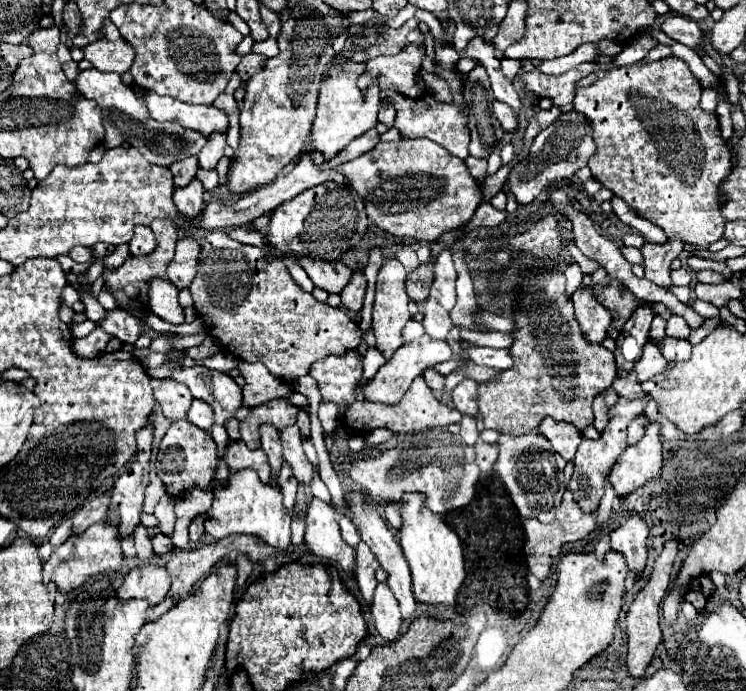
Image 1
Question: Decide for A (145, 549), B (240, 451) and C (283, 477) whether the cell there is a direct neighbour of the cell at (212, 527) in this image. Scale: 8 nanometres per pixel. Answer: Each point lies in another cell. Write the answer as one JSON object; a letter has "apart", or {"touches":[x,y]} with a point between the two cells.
{"A":"apart","B":{"touches":[255,472]},"C":{"touches":[282,497]}}

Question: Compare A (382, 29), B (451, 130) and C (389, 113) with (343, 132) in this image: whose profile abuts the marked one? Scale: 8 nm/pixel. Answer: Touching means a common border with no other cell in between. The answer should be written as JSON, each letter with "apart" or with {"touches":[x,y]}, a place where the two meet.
{"A":{"touches":[354,60]},"B":{"touches":[370,83]},"C":{"touches":[378,111]}}

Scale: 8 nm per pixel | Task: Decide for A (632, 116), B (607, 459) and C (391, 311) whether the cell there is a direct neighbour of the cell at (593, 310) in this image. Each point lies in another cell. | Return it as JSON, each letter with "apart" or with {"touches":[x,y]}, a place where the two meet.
{"A":"apart","B":"apart","C":"apart"}

